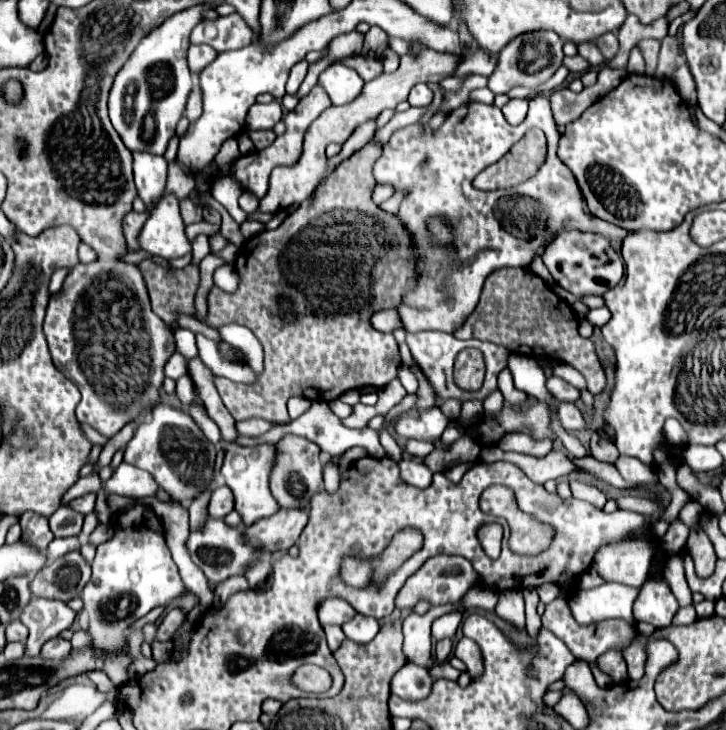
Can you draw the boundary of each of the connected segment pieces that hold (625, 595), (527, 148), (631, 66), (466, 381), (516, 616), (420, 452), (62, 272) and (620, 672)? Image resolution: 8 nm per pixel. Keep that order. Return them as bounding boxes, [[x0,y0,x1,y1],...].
[[570,583,640,625],[476,129,546,189],[628,47,644,73],[454,349,484,391],[496,589,524,629],[406,439,434,457],[50,267,70,293],[596,651,628,683]]

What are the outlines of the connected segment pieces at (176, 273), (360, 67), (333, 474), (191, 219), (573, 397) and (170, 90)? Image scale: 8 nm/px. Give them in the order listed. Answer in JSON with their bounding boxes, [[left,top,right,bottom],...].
[[138,260,200,325],[338,55,382,81],[322,459,338,493],[180,199,202,225],[548,377,580,401],[108,5,216,155]]

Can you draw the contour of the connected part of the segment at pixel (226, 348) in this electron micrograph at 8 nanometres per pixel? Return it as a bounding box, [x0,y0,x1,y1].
[218,345,246,363]

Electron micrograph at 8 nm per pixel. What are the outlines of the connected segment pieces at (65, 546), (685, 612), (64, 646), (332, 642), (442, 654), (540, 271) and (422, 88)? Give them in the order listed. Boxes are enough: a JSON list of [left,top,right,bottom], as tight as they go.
[[48,537,80,563],[672,605,698,625],[42,635,70,659],[324,625,346,651],[436,639,452,663],[530,257,555,285],[408,85,434,107]]

